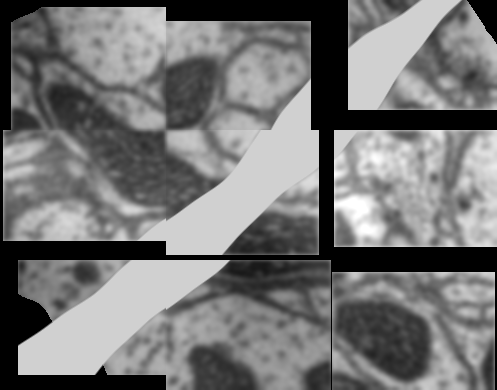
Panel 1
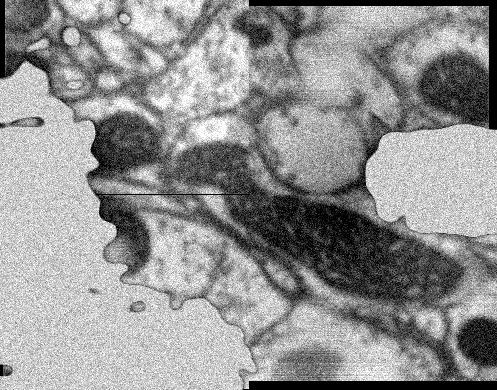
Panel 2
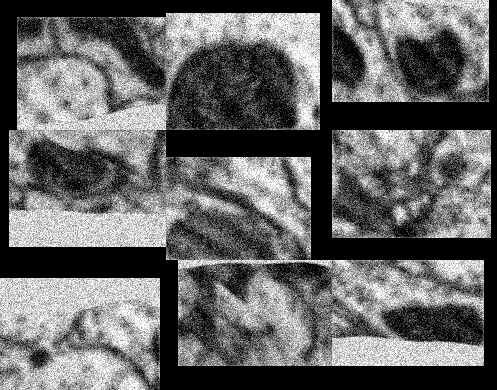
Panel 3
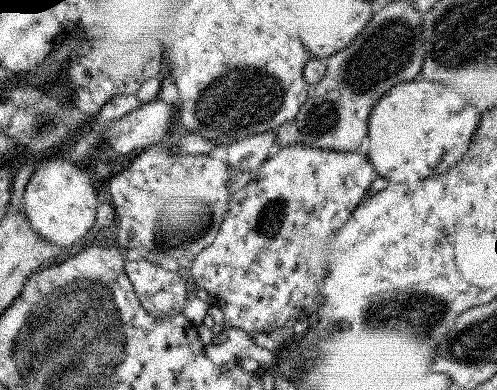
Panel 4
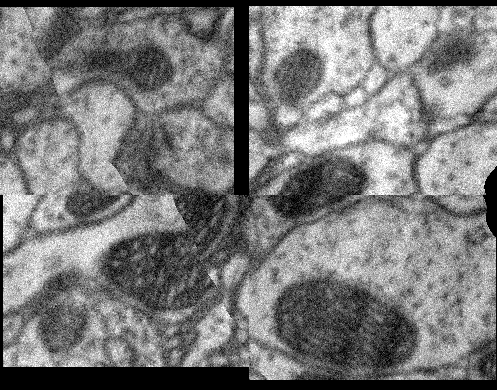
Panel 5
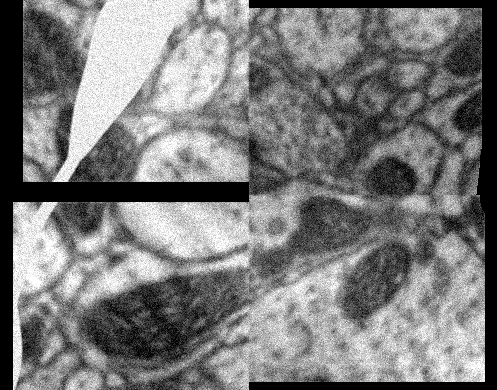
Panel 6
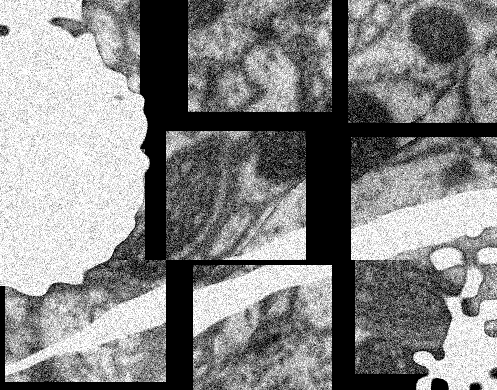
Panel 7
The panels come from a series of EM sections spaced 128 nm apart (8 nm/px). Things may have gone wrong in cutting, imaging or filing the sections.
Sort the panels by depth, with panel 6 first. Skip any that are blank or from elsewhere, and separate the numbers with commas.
6, 2, 1, 7, 5, 3, 4

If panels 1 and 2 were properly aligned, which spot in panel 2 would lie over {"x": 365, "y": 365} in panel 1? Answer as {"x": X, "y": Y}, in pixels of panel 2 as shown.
{"x": 124, "y": 188}

